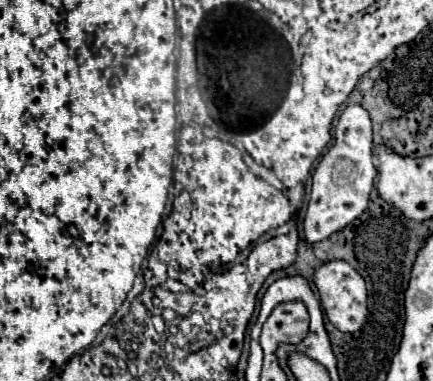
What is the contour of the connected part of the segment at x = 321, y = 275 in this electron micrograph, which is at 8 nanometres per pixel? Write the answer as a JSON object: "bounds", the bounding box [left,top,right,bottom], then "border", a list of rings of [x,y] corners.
{"bounds":[314,261,368,333],"border":[[[330,261],[322,267],[318,267],[316,271],[316,279],[314,279],[318,293],[320,293],[320,303],[328,315],[330,323],[342,331],[342,333],[354,333],[358,331],[368,317],[368,293],[366,293],[366,283],[362,281],[362,277],[358,275],[358,271],[354,267],[350,267],[346,261]]]}

